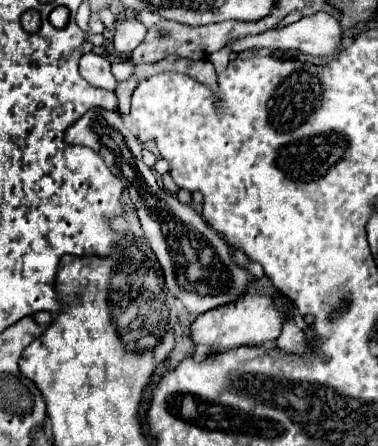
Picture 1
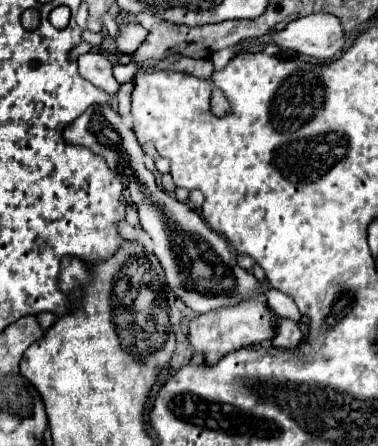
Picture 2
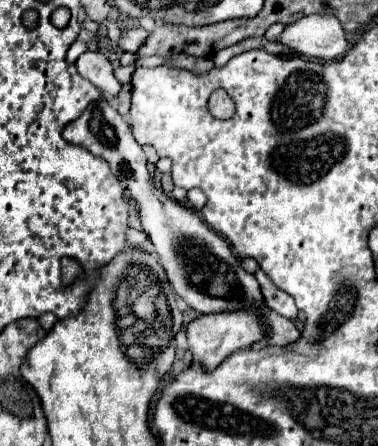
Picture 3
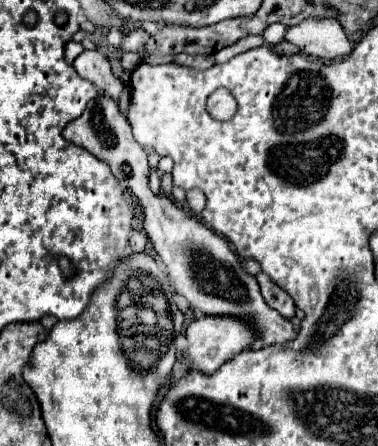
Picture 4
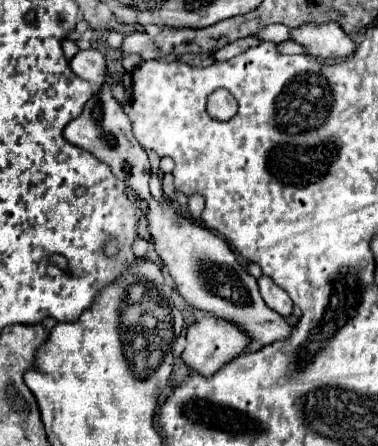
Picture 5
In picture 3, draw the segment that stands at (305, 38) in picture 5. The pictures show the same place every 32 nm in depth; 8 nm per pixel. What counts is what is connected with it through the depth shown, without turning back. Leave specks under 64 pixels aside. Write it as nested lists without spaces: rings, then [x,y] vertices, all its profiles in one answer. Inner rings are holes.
[[[306,16],[302,20],[298,20],[296,24],[288,24],[276,42],[296,50],[298,54],[314,56],[320,60],[334,60],[334,58],[346,54],[350,48],[350,44],[346,42],[344,30],[342,30],[336,16]]]

